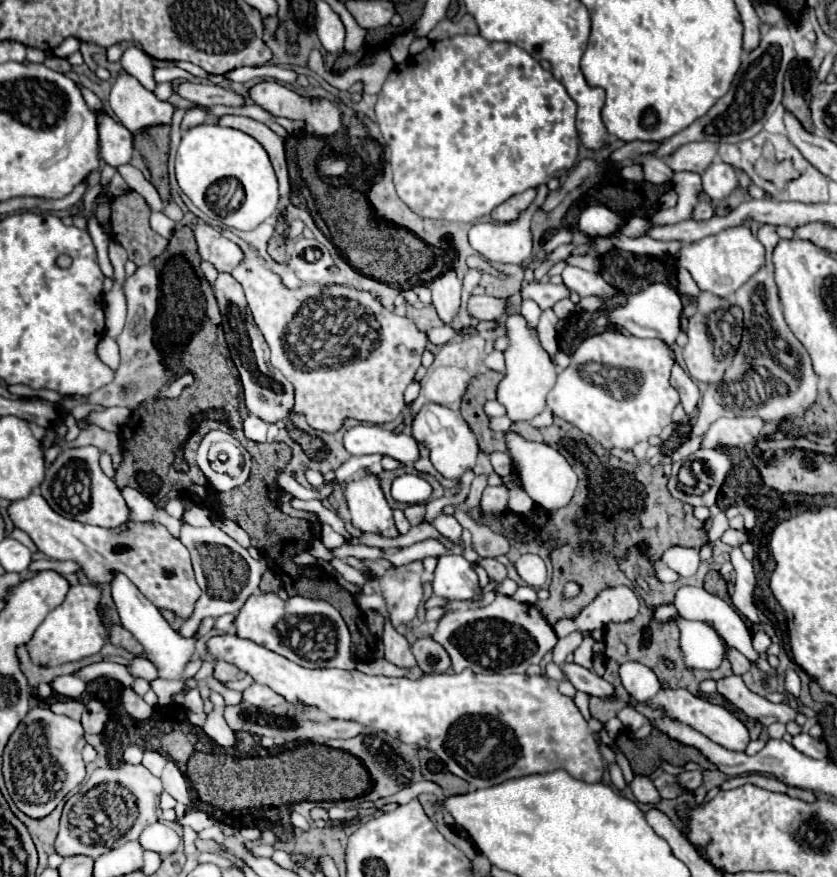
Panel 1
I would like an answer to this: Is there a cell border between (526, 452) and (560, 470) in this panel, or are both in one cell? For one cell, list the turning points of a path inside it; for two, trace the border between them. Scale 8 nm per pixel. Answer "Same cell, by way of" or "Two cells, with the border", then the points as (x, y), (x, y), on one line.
Same cell, by way of (543, 463)

